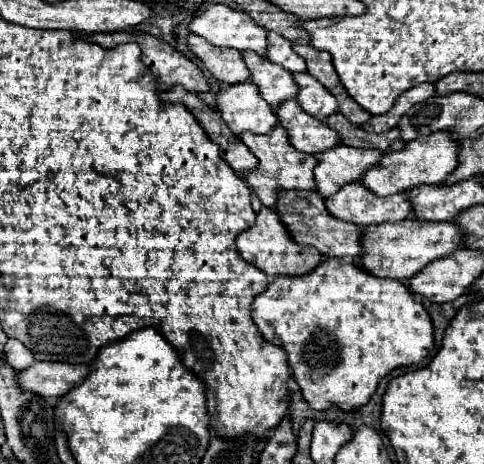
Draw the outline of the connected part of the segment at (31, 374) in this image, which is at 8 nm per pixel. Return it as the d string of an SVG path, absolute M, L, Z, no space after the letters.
M37 361L29 369L19 371L19 385L25 391L33 391L41 397L63 397L69 393L73 387L81 383L89 375L91 367L89 365L71 365L71 363L57 363L57 361Z

